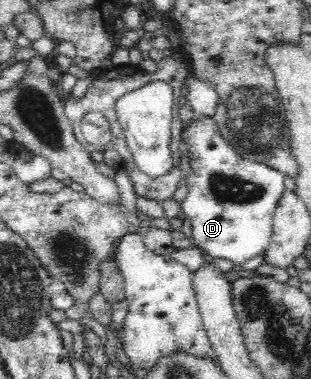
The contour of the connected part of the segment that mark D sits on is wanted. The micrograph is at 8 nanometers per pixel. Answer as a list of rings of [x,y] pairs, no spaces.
[[[200,116],[181,129],[182,151],[188,153],[190,171],[186,175],[186,197],[182,199],[182,214],[192,222],[190,241],[209,257],[226,259],[236,269],[249,259],[266,252],[273,235],[273,213],[278,199],[285,191],[284,175],[280,170],[242,156],[222,136],[218,122],[213,116]]]

